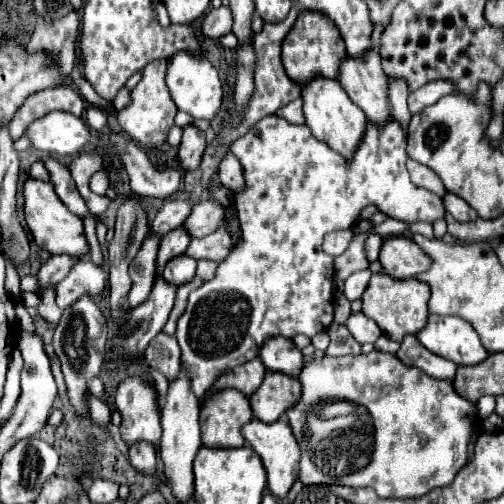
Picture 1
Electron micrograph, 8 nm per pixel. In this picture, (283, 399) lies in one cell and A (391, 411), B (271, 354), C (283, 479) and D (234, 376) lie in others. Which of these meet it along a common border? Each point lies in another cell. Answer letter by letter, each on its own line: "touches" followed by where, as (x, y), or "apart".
A: touches (299, 396)
B: touches (282, 372)
C: touches (267, 423)
D: touches (260, 383)

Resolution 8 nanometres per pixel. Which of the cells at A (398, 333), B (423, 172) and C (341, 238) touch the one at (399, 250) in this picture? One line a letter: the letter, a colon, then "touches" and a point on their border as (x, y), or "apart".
A: touches (396, 277)
B: apart
C: apart

